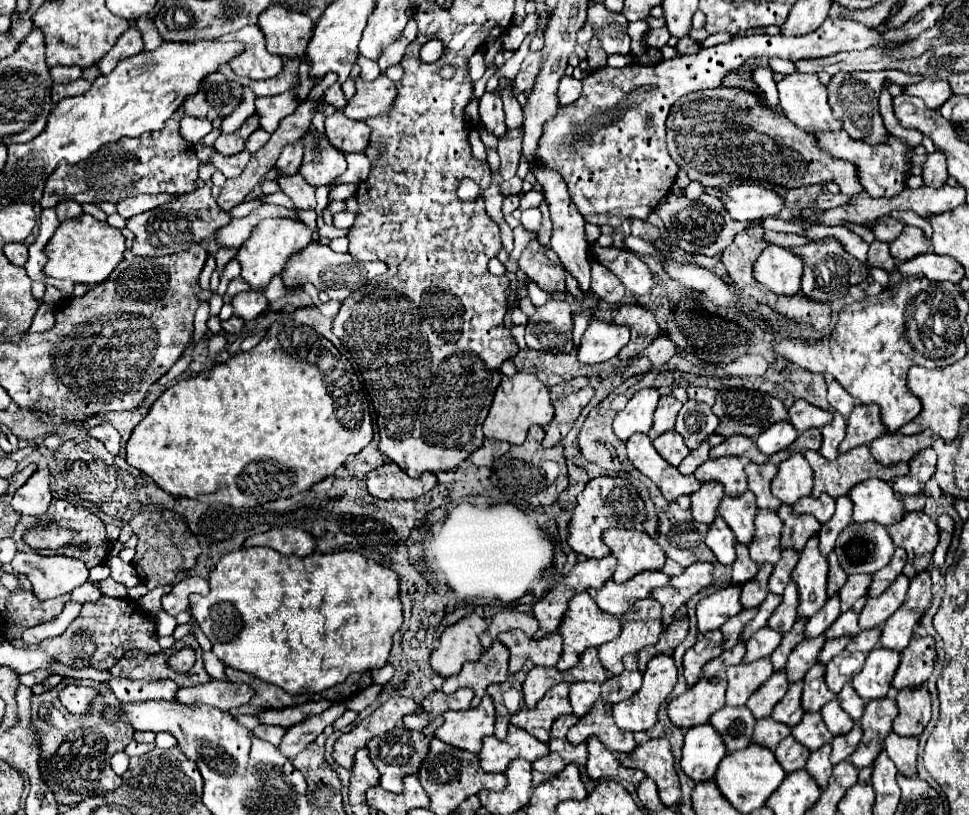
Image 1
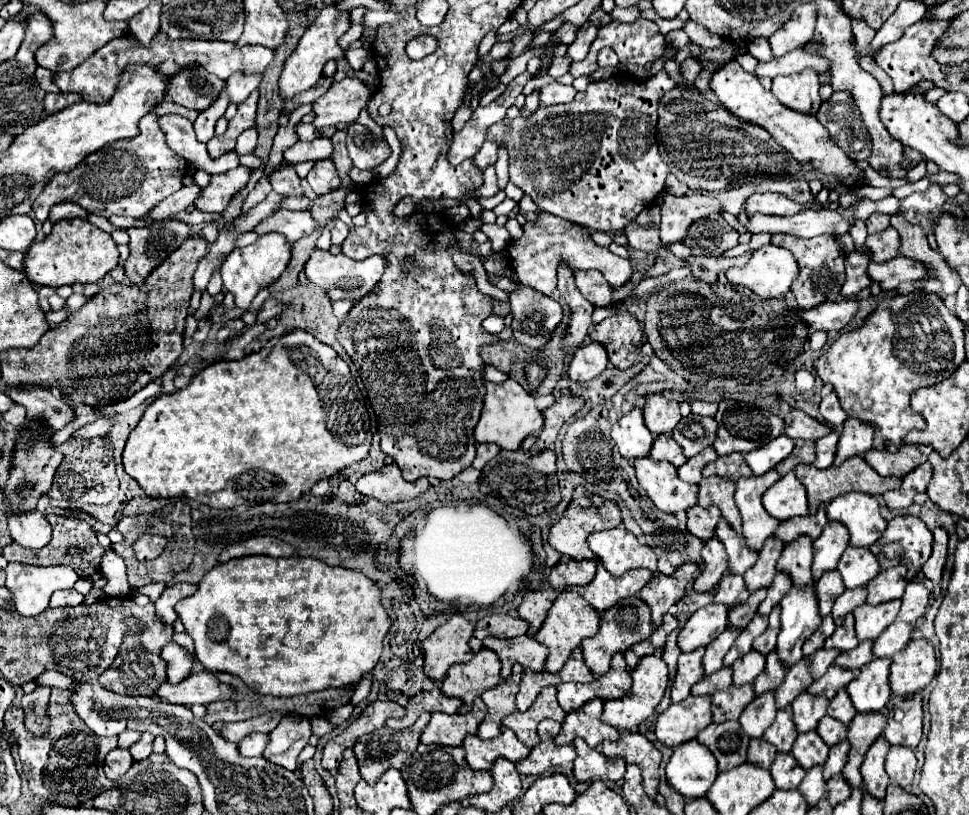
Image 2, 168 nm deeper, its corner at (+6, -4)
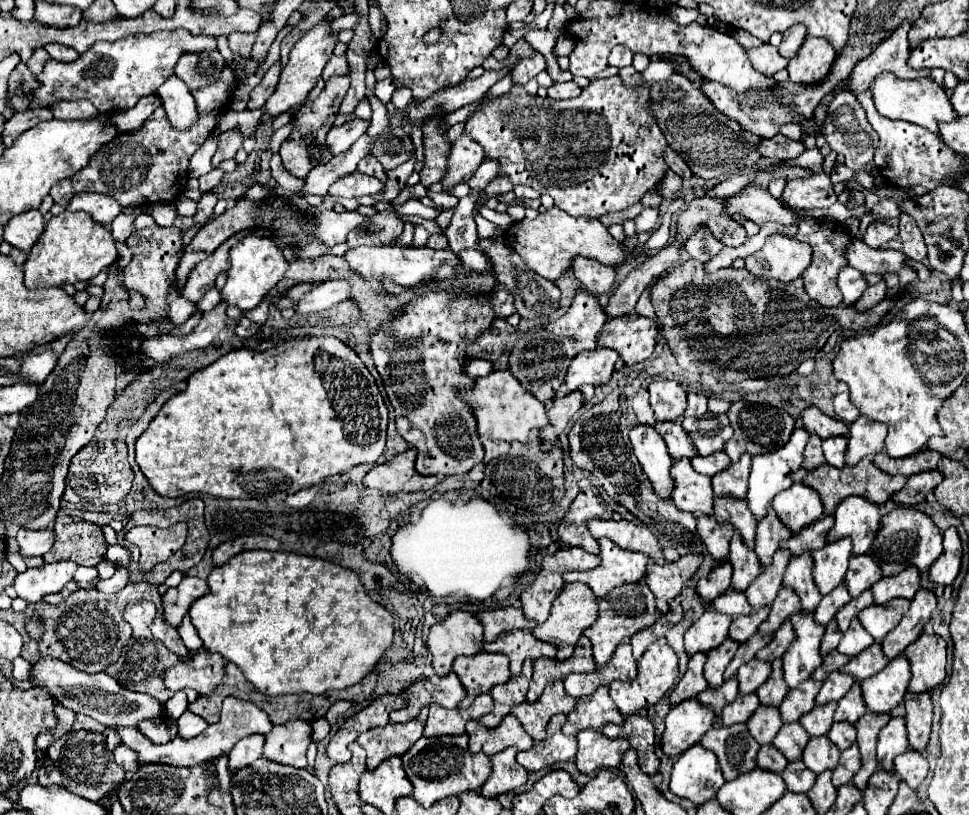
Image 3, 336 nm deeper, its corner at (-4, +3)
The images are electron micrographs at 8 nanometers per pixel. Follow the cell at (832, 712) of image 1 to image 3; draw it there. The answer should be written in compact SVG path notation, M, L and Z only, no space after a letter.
M839 721L839 723L833 723L833 727L831 727L831 731L827 733L827 737L829 737L835 745L839 745L841 751L845 751L849 745L855 743L857 731L855 731L855 727L853 727L851 723Z

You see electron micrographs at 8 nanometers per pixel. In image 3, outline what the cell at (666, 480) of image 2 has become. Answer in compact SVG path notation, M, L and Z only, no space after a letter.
M689 459L673 461L671 465L671 479L673 479L673 491L671 501L689 513L705 513L713 515L713 489L711 489L711 477L697 473Z

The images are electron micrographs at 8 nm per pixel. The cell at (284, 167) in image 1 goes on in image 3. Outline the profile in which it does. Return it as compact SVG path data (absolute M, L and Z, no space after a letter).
M353 119L353 121L349 121L341 127L333 127L325 137L325 143L327 143L329 151L333 155L337 155L337 153L343 153L345 149L349 149L365 133L367 125L369 125L369 121Z

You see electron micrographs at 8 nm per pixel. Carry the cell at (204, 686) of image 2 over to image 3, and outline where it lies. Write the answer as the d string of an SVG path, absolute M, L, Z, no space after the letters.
M207 651L193 657L191 663L179 663L165 671L165 687L169 691L195 689L199 695L209 695L225 677L225 659Z

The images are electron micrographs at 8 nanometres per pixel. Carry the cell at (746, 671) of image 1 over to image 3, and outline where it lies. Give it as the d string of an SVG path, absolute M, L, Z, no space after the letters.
M747 693L739 695L733 703L729 703L723 713L721 713L721 723L723 725L733 725L733 723L745 723L753 711L759 707L759 697L757 693Z

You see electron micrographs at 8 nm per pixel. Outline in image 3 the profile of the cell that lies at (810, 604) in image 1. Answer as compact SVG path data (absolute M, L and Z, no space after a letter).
M793 613L791 623L795 629L795 639L783 655L783 677L789 689L809 679L815 667L821 665L823 659L819 653L819 643L825 633L825 627L813 619L813 613Z

